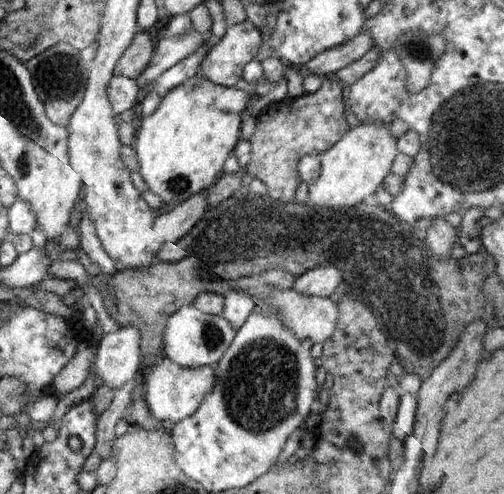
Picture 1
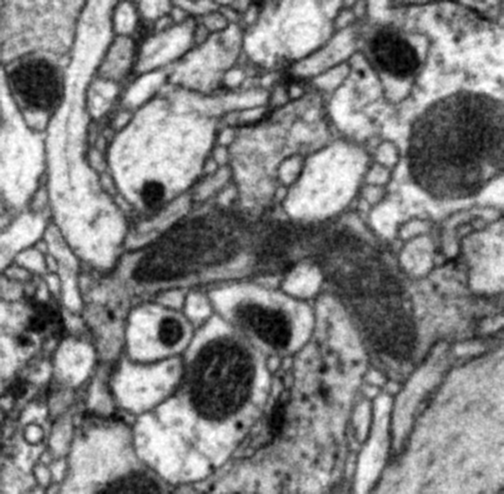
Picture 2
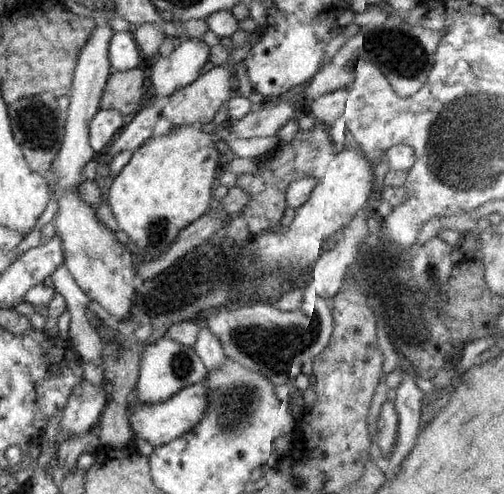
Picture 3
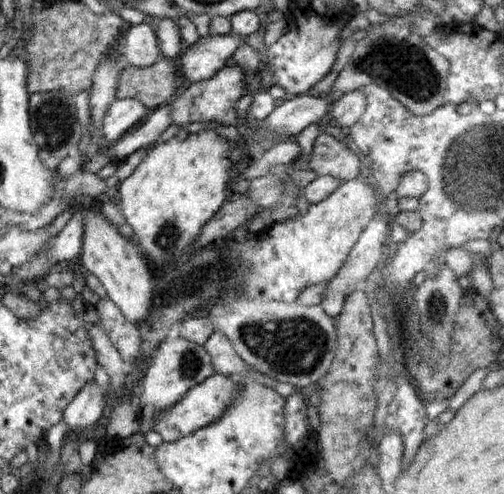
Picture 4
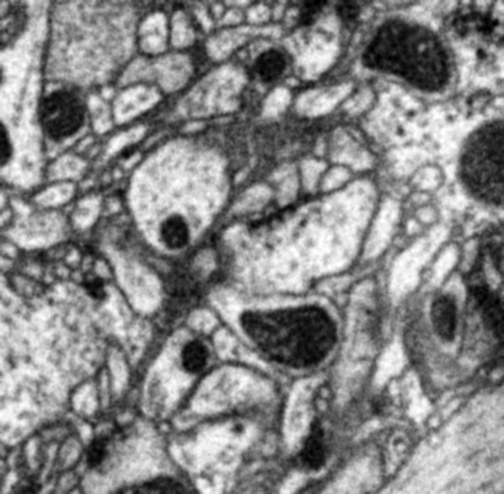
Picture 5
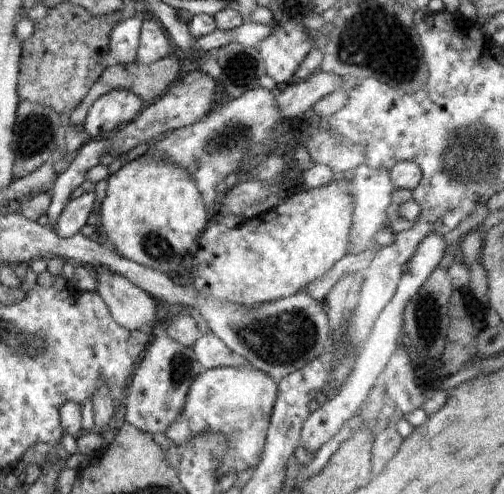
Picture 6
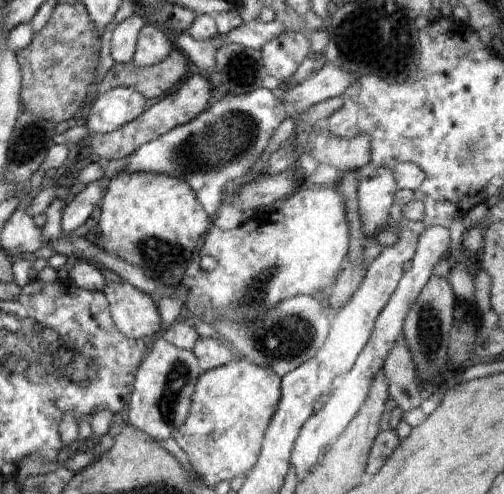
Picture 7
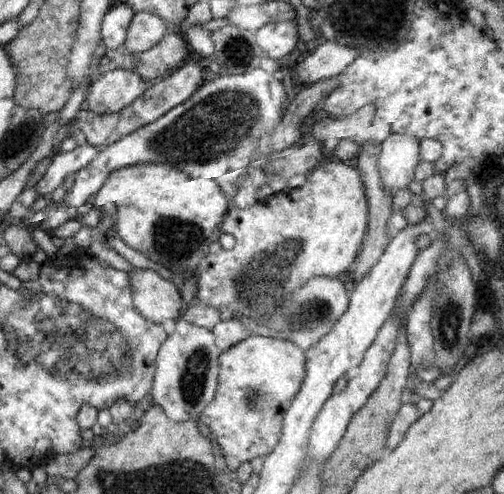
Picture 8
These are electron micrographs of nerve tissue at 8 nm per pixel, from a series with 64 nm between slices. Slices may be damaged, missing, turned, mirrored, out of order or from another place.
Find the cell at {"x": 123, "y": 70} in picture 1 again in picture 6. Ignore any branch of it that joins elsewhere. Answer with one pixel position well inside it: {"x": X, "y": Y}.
{"x": 149, "y": 81}

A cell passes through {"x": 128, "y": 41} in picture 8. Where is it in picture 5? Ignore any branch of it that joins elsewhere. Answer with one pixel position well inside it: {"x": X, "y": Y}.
{"x": 183, "y": 31}

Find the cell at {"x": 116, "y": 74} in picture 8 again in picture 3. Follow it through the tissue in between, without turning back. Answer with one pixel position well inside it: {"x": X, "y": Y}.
{"x": 107, "y": 123}

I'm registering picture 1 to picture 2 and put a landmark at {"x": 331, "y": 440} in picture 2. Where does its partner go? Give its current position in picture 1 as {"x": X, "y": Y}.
{"x": 370, "y": 445}

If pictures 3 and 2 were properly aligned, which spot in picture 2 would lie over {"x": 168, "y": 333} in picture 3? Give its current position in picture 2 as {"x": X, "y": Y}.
{"x": 155, "y": 301}

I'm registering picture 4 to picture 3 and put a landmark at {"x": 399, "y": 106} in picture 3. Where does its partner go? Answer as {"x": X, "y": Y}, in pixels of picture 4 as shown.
{"x": 411, "y": 129}

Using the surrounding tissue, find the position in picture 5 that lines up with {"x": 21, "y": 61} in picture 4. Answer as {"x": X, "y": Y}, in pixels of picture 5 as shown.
{"x": 33, "y": 46}

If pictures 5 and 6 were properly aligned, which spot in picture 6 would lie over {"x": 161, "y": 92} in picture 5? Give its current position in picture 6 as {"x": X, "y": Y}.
{"x": 134, "y": 100}

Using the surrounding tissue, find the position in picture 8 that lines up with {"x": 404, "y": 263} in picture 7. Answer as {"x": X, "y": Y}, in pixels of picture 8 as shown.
{"x": 423, "y": 237}

